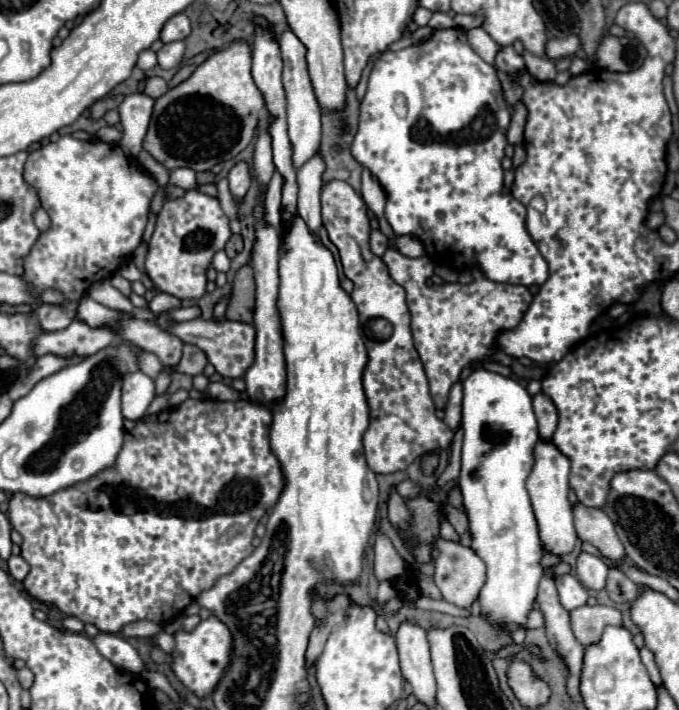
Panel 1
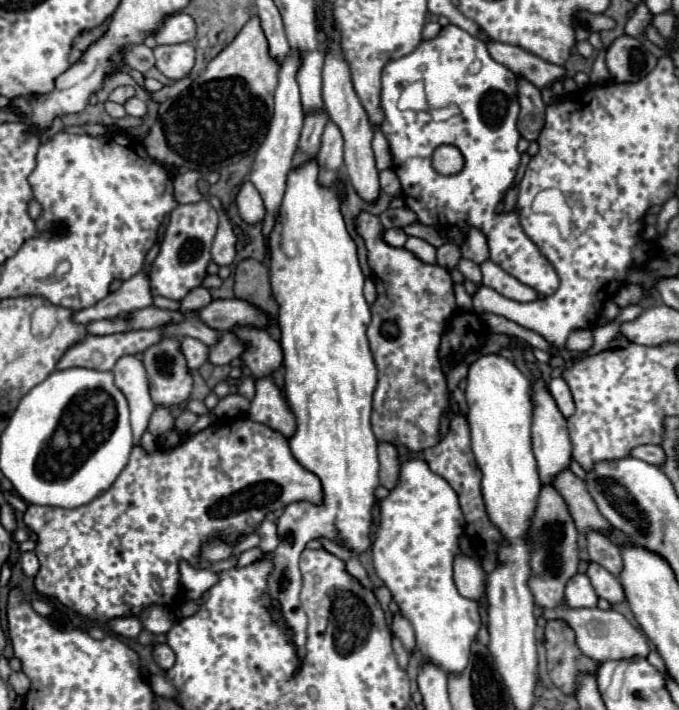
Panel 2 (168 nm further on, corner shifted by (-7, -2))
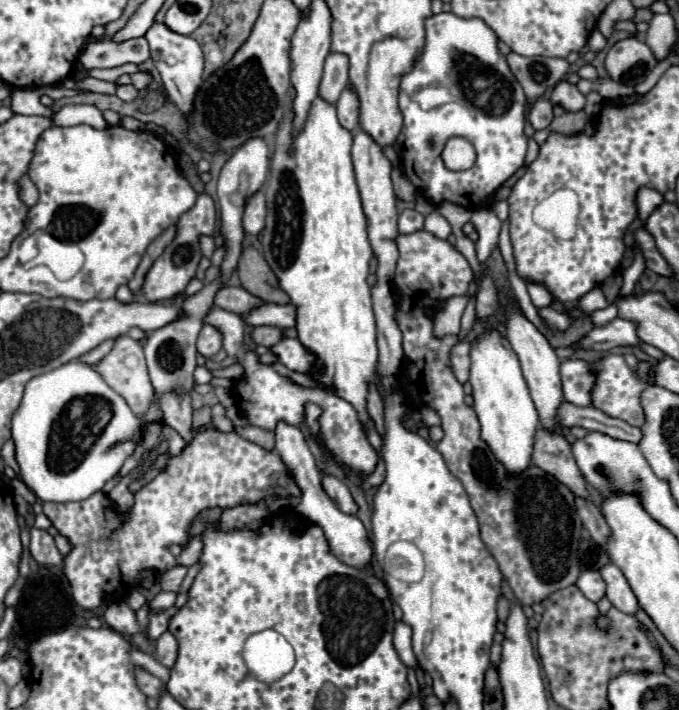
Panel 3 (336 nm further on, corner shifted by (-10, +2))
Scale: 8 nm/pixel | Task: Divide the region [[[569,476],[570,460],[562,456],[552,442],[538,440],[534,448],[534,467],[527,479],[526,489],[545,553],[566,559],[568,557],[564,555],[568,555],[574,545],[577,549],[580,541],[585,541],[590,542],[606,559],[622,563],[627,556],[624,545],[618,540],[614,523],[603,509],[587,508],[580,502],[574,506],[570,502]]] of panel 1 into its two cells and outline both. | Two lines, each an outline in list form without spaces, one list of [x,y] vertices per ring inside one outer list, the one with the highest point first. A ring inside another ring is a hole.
[[[538,440],[538,443],[534,448],[534,467],[532,467],[532,472],[527,479],[526,489],[528,490],[528,496],[531,499],[533,513],[537,521],[539,539],[542,542],[542,548],[545,553],[550,553],[550,555],[554,555],[561,559],[568,558],[564,555],[568,555],[568,553],[574,549],[574,545],[576,545],[577,549],[580,543],[574,526],[574,505],[570,502],[569,476],[570,460],[566,456],[562,456],[562,453],[559,453],[558,449],[555,449],[552,442],[544,443],[544,441]]]
[[[580,502],[573,506],[574,526],[580,541],[590,542],[610,561],[622,563],[626,556],[624,545],[618,540],[614,523],[603,509],[587,508]]]

